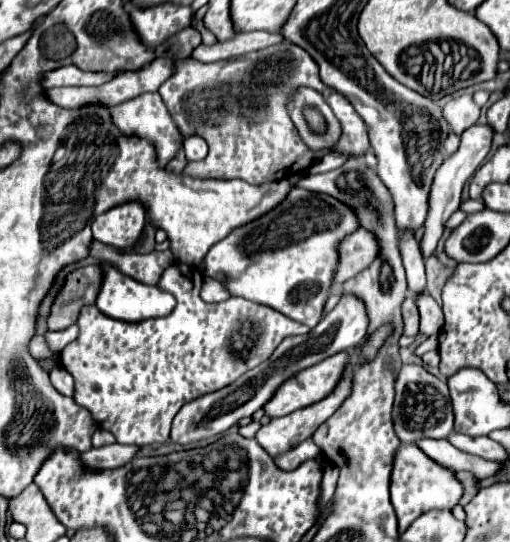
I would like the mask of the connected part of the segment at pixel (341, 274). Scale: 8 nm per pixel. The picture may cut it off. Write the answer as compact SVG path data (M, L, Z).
M363 228L343 238L343 242L339 242L339 266L333 278L333 292L337 292L343 282L357 276L363 268L367 268L377 254L379 246L375 236Z

